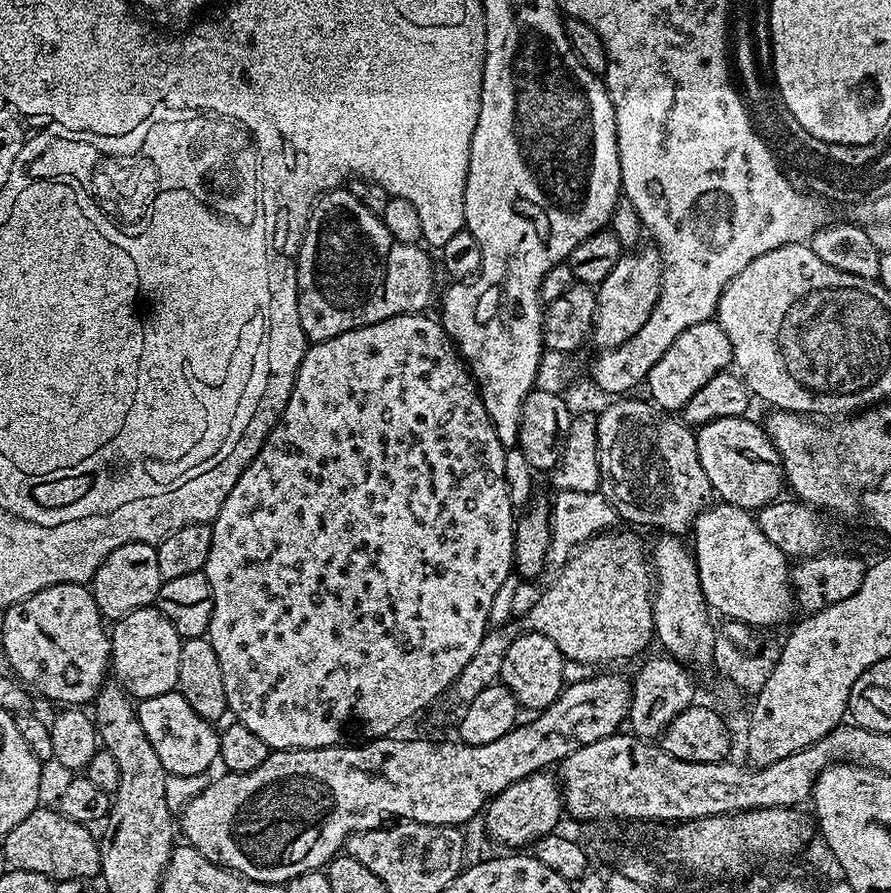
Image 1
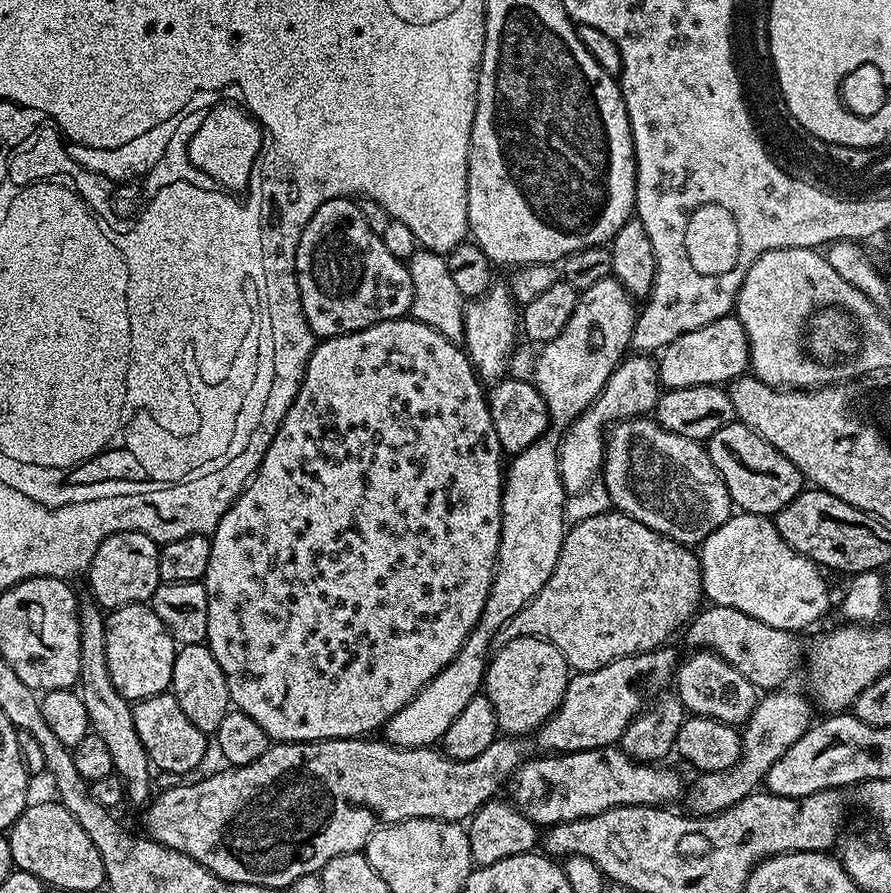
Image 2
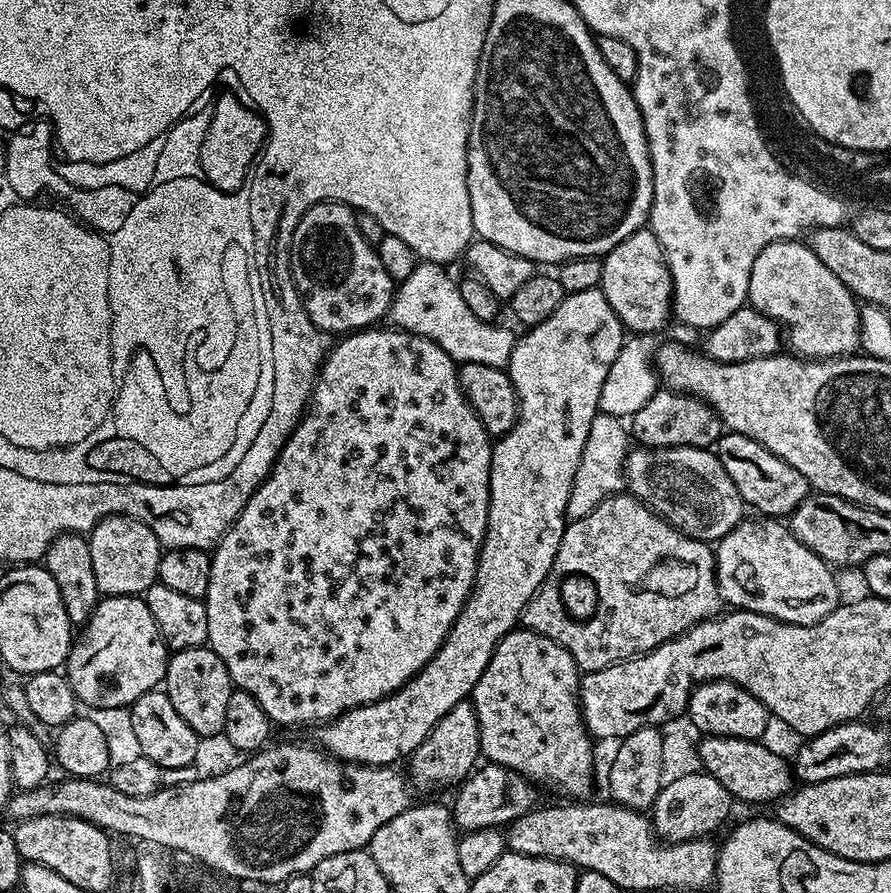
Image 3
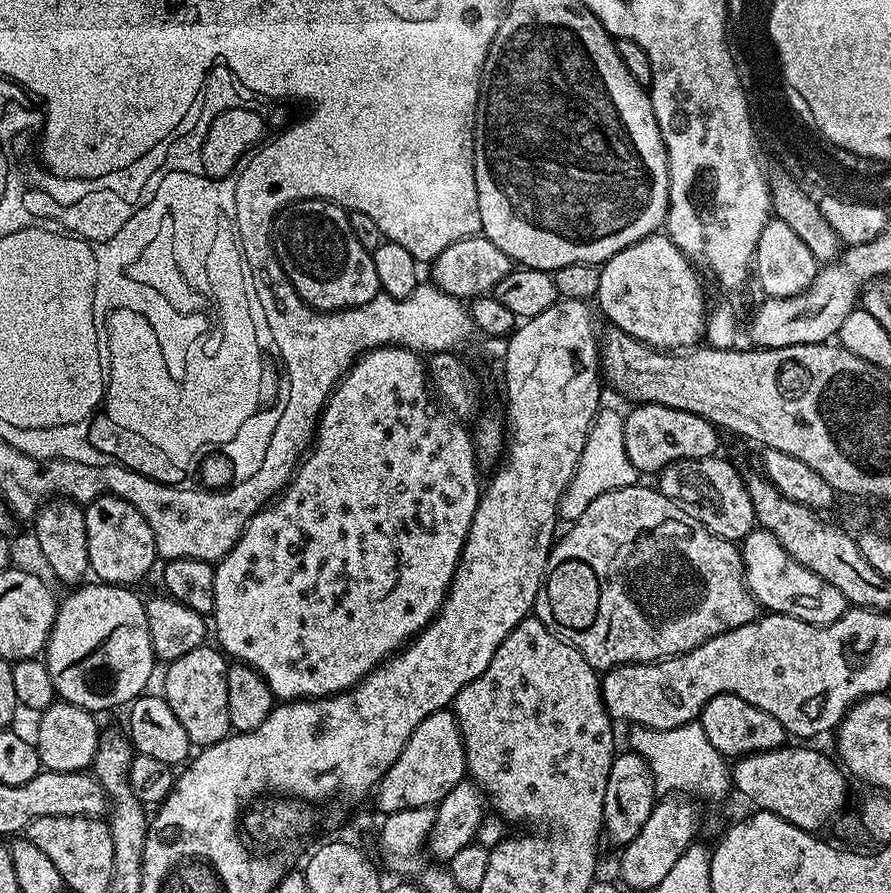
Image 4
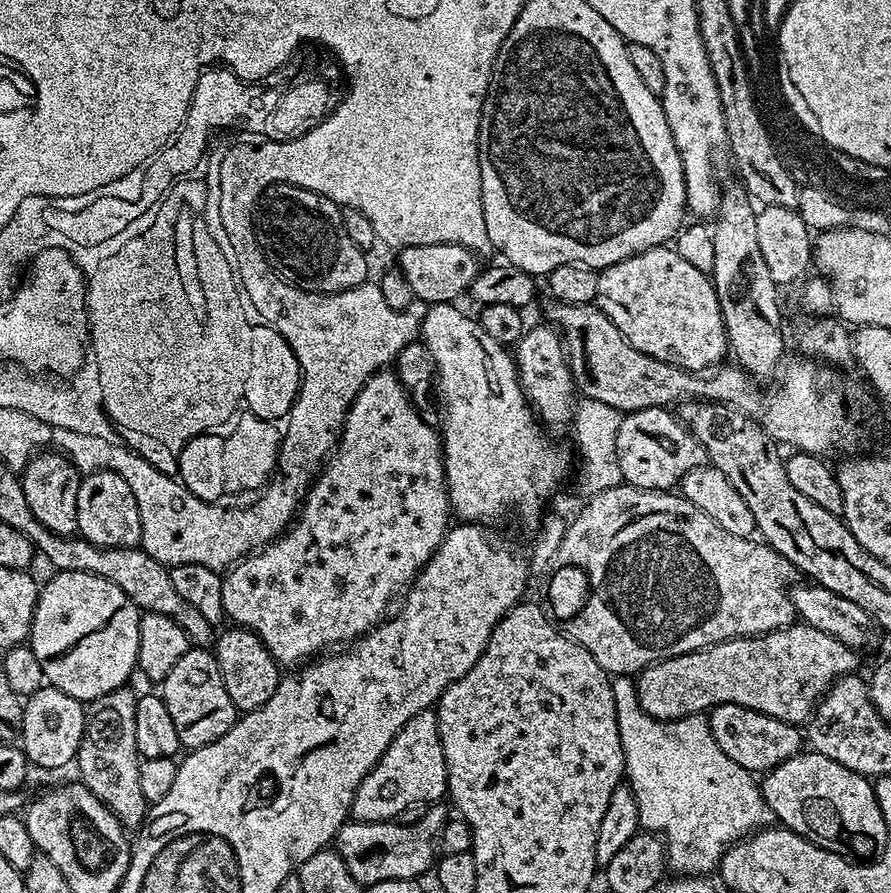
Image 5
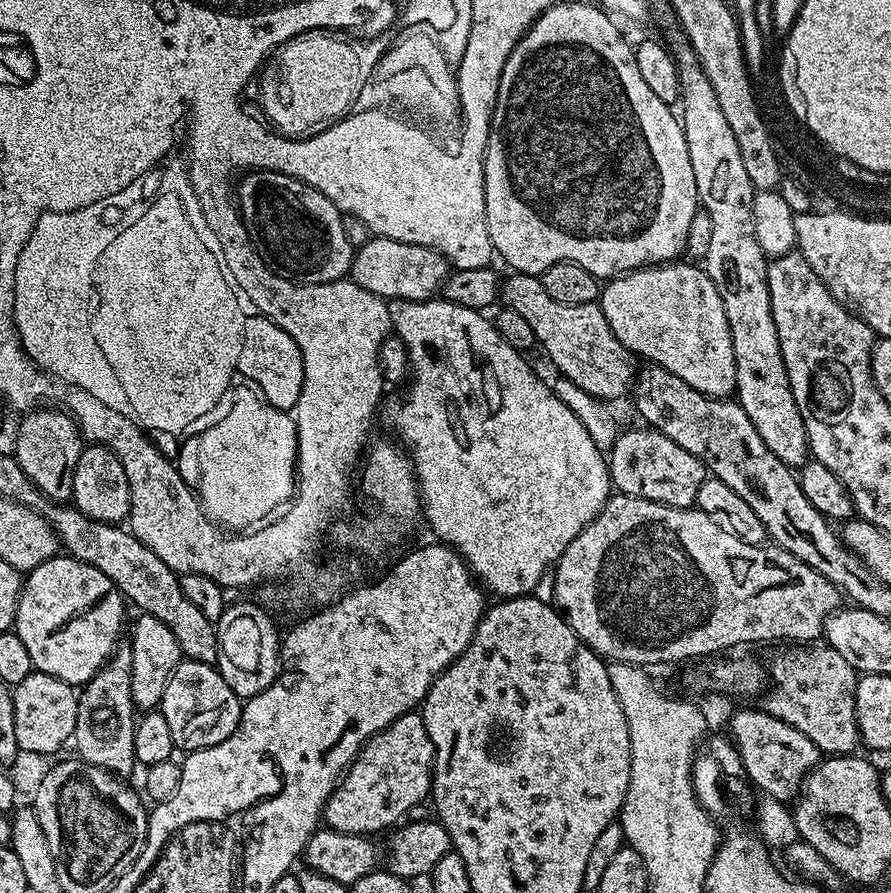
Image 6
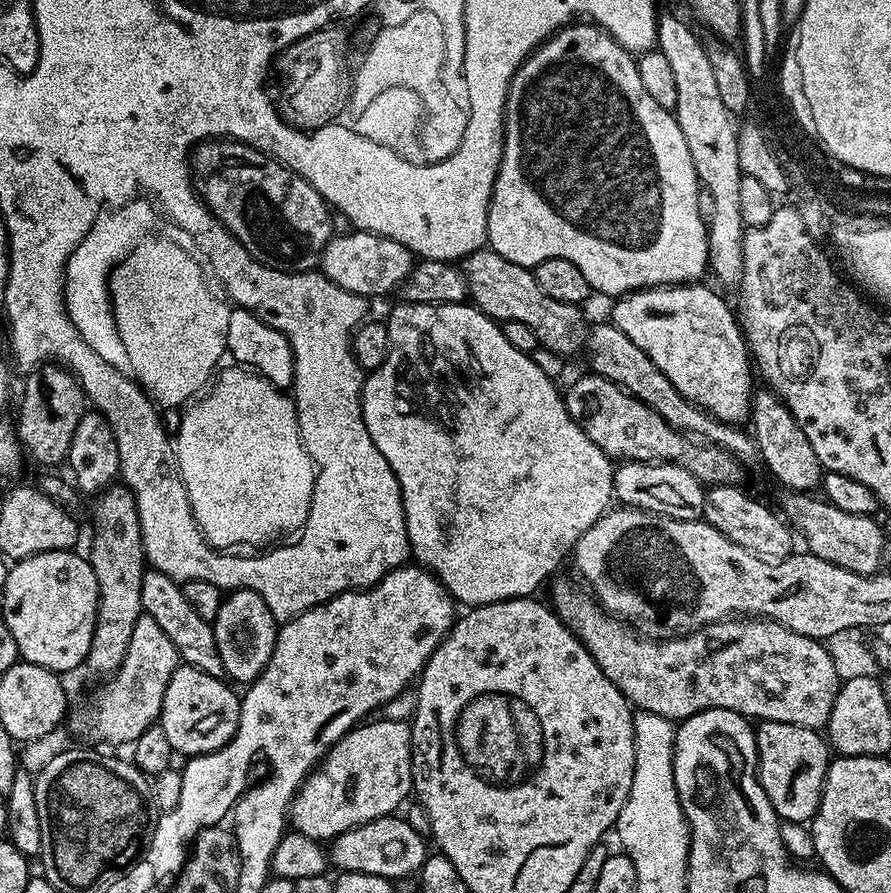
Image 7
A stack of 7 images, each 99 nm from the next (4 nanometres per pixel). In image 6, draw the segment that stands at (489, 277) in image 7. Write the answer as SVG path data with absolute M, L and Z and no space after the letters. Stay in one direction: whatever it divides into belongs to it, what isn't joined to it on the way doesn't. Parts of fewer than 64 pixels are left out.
M516 272L505 279L502 284L503 303L516 313L522 314L526 322L534 330L536 343L548 355L548 360L557 369L559 375L570 379L580 386L586 394L595 396L603 402L613 402L619 396L626 397L633 391L633 383L637 377L638 365L631 352L618 342L614 330L610 330L610 322L606 322L606 314L602 314L599 303L582 306L566 306L566 302L554 302L550 294L546 294L546 286L542 286L539 276L529 276L527 272Z

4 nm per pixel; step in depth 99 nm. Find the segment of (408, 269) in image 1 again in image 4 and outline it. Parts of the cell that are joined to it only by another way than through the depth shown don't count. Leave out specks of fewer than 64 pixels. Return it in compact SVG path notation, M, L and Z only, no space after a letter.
M298 200L289 204L274 220L271 235L276 253L276 263L284 271L289 282L296 287L301 298L320 312L342 311L344 308L360 307L381 293L378 270L374 270L371 251L356 237L349 213L330 200Z

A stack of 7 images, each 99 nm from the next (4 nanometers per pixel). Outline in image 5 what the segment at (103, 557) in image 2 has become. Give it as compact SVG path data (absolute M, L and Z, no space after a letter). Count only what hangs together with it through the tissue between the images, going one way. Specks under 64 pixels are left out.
M109 468L89 472L78 486L78 522L76 531L99 548L135 548L141 543L142 518L130 482Z

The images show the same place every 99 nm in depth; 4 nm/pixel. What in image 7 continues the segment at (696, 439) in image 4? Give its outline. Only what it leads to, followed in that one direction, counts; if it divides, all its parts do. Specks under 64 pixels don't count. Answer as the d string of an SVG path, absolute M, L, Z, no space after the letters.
M640 460L621 463L612 473L612 491L621 505L641 508L675 520L698 520L704 514L705 485L690 470L677 464L657 462L644 464Z

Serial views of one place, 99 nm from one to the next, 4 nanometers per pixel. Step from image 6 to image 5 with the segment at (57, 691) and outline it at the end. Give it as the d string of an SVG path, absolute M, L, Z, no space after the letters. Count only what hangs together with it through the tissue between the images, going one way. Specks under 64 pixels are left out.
M45 686L27 697L23 706L24 721L18 733L18 744L27 754L29 765L59 770L66 769L67 764L69 767L75 761L82 742L85 705L62 690Z

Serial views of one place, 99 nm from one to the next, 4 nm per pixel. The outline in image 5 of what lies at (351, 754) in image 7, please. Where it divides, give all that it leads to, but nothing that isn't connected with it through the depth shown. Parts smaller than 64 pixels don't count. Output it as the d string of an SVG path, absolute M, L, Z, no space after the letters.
M429 710L410 718L390 742L386 754L362 778L352 802L351 819L362 822L395 821L413 802L425 806L439 801L448 790L446 758L442 754L442 738L438 734L438 718Z

